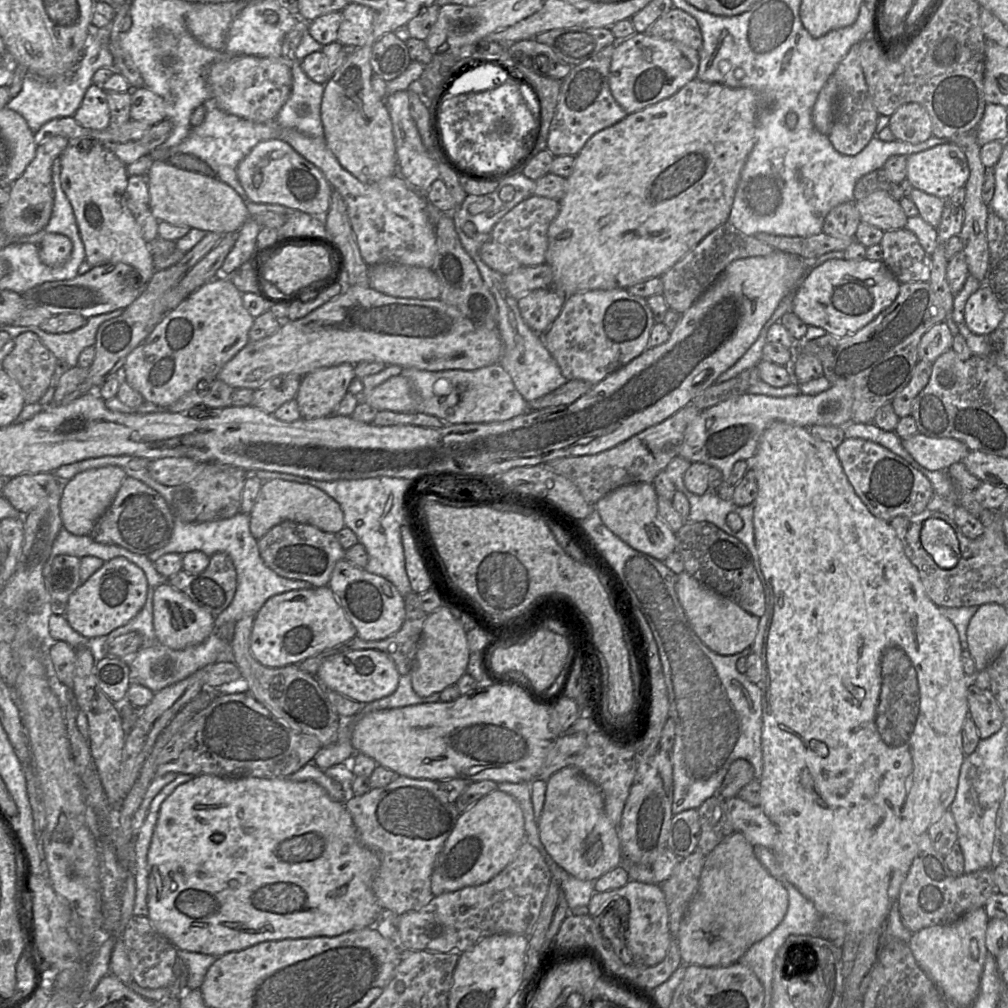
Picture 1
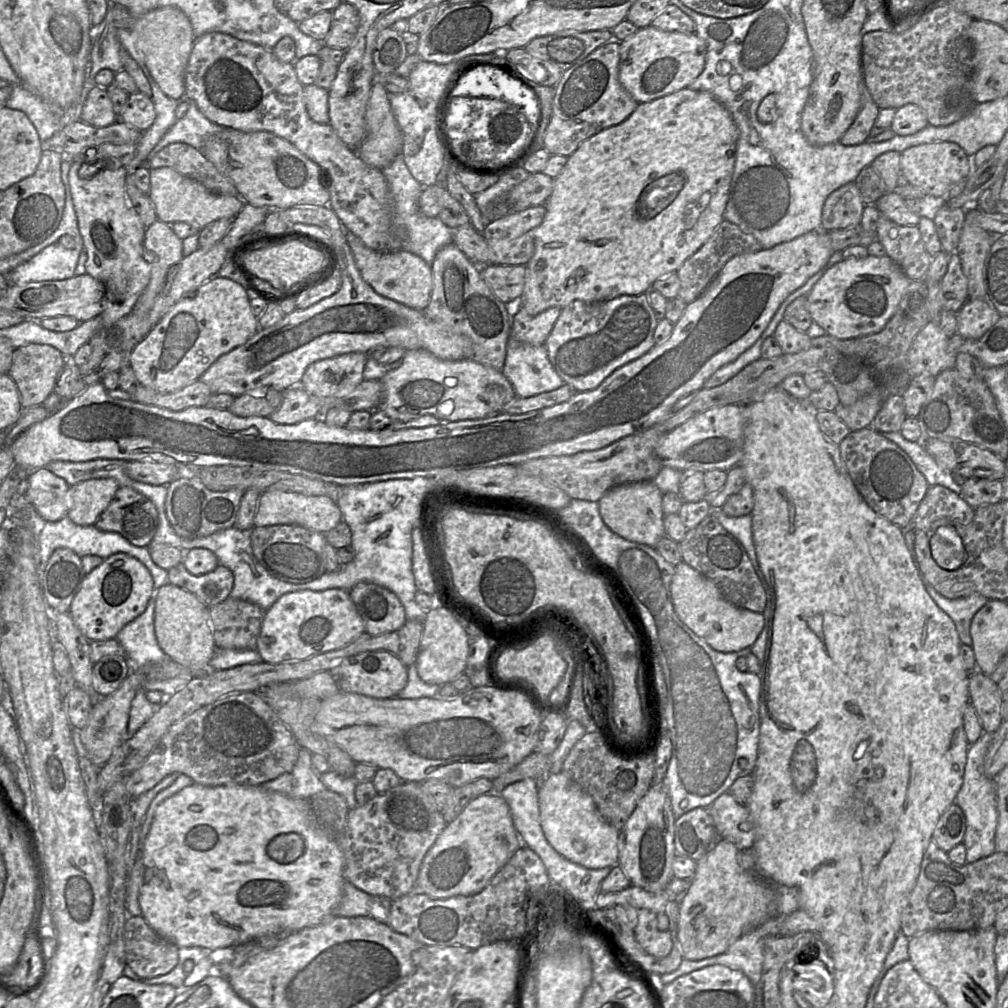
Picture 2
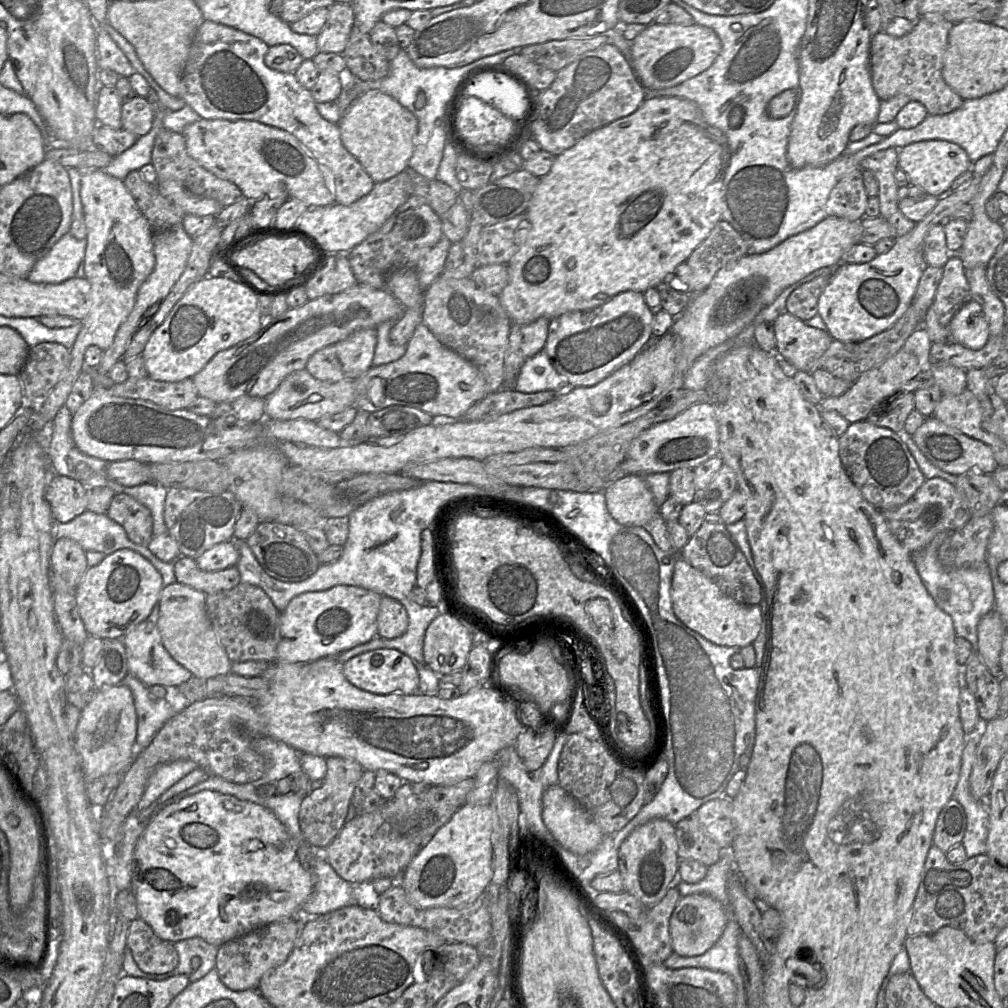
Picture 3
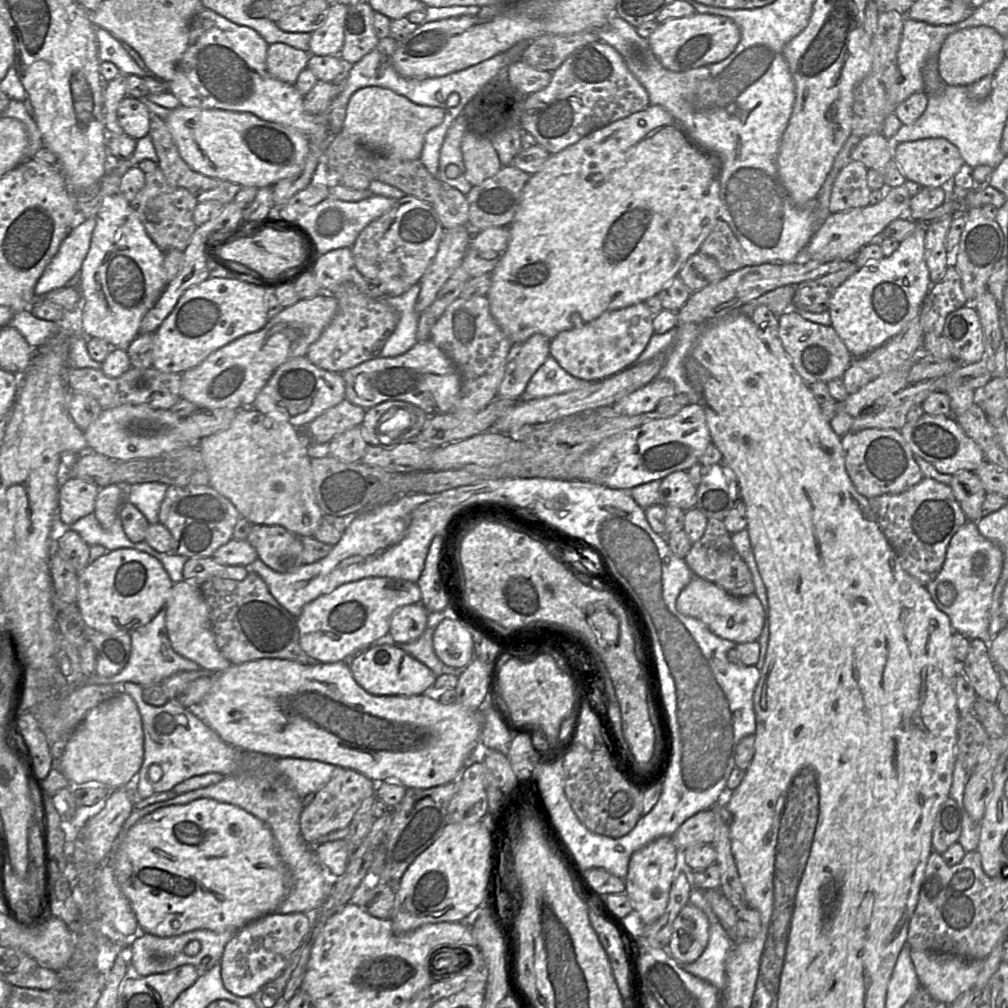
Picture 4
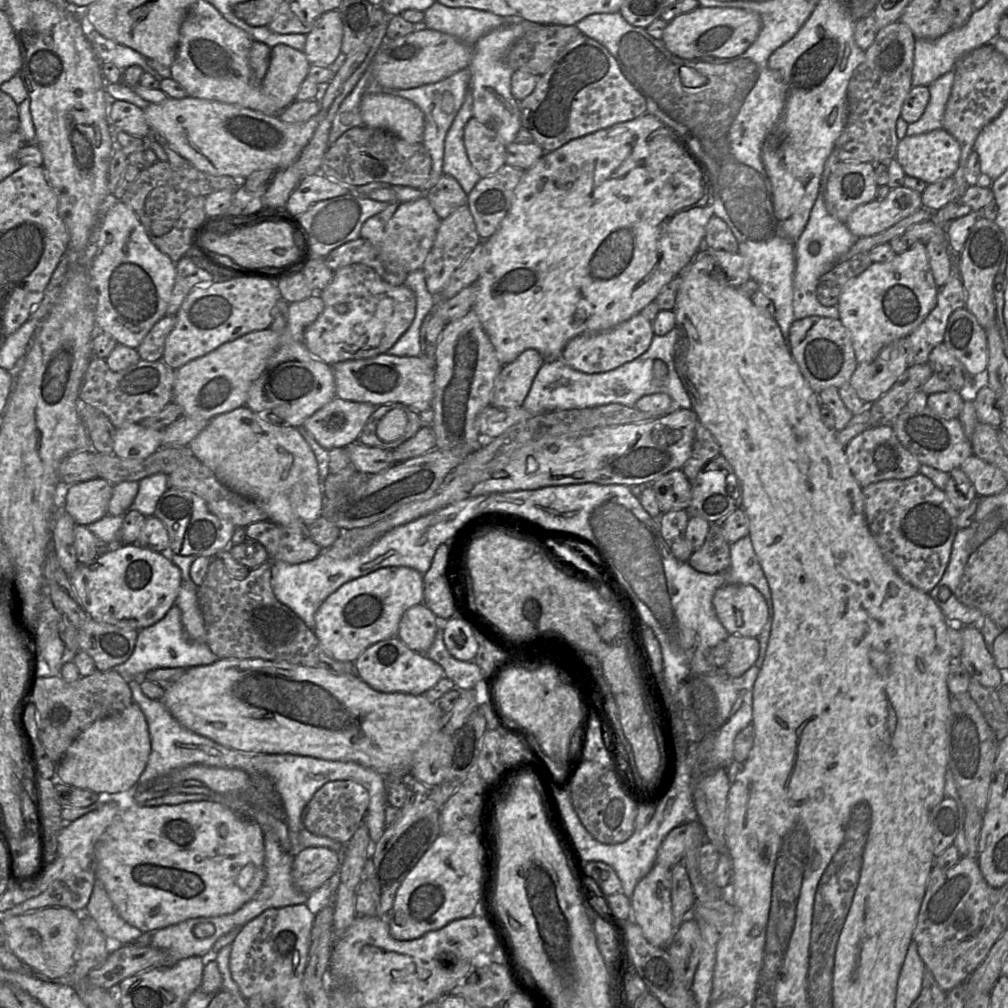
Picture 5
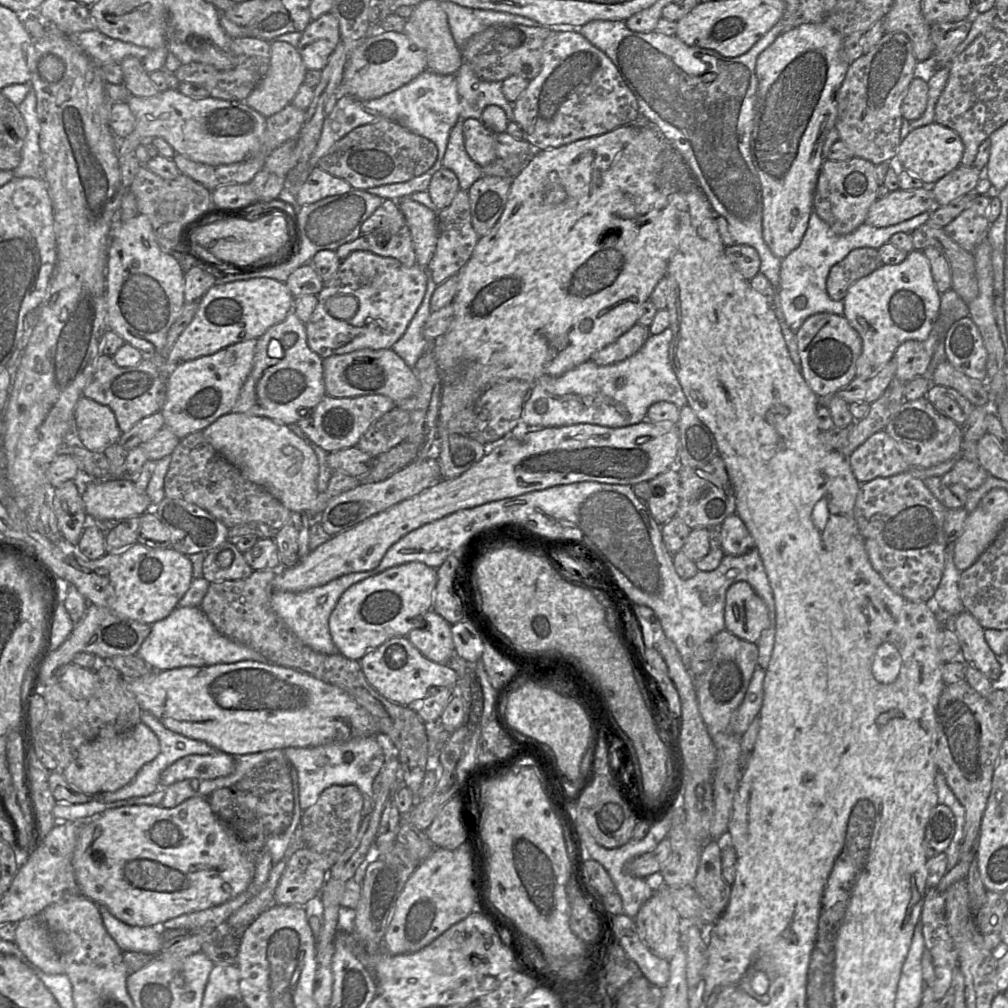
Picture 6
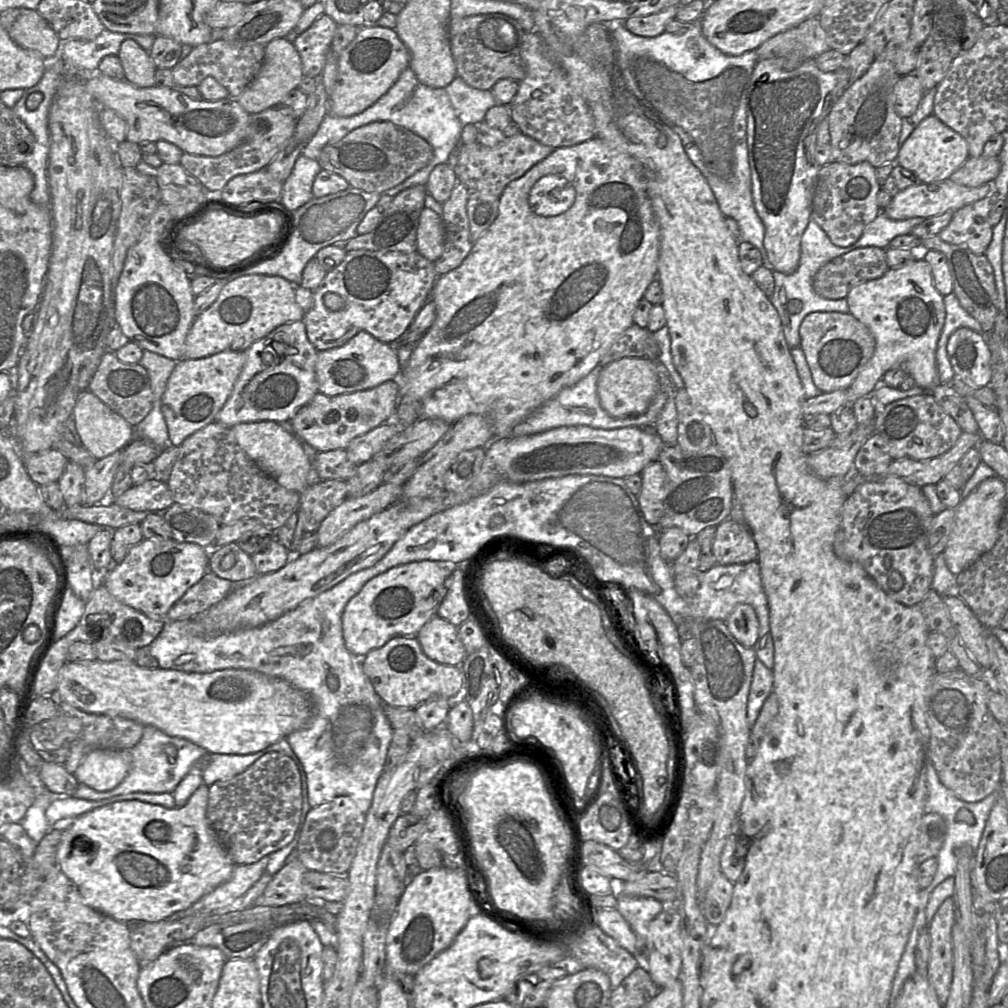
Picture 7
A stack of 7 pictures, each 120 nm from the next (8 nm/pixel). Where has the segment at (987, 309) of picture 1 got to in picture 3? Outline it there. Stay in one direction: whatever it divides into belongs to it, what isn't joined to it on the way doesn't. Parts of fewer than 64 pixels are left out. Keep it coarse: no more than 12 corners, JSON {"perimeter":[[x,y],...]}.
{"perimeter":[[970,300],[948,324],[954,342],[971,350],[990,335],[980,305]]}

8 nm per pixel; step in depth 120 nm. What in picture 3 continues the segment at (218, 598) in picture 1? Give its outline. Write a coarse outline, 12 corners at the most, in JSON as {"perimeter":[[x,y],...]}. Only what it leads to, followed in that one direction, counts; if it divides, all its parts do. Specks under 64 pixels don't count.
{"perimeter":[[196,560],[173,562],[176,582],[204,594],[240,583],[236,567],[208,572]]}

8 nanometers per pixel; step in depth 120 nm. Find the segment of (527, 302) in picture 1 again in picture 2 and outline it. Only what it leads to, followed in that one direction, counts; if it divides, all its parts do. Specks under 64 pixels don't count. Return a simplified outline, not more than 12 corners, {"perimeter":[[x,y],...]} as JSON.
{"perimeter":[[513,306],[511,336],[533,346],[543,345],[562,308],[530,315]]}

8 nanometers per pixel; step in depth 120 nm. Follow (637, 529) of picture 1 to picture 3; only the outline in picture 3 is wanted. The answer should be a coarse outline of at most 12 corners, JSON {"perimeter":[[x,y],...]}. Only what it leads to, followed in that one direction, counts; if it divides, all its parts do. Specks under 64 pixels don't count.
{"perimeter":[[643,475],[604,491],[621,525],[645,527],[659,514]]}

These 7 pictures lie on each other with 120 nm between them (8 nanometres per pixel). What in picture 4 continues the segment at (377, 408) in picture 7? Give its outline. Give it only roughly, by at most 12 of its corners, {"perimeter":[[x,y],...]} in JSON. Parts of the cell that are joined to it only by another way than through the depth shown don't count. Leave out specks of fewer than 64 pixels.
{"perimeter":[[345,398],[303,429],[328,444],[360,426],[364,408]]}

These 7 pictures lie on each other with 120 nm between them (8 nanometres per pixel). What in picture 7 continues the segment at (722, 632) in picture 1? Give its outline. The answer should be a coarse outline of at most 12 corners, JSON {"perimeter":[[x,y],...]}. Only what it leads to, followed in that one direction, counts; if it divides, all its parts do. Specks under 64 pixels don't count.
{"perimeter":[[737,605],[725,622],[741,645],[755,646],[759,621],[751,605]]}

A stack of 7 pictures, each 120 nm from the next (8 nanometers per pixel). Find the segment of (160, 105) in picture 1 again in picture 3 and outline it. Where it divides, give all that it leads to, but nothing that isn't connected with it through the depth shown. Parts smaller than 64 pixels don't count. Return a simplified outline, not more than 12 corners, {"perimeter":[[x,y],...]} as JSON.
{"perimeter":[[136,95],[121,106],[121,125],[140,137],[155,112]]}

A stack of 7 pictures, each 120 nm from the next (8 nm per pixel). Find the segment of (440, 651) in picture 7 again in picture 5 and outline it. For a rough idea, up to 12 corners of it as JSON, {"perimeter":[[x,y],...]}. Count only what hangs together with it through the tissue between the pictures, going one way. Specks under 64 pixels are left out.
{"perimeter":[[419,603],[404,612],[396,636],[425,654],[437,629]]}

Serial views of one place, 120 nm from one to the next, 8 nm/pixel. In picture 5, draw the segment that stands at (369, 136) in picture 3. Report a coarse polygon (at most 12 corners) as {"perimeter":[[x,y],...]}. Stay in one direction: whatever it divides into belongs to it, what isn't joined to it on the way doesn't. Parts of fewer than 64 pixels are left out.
{"perimeter":[[370,93],[363,125],[423,144],[425,119],[410,100]]}

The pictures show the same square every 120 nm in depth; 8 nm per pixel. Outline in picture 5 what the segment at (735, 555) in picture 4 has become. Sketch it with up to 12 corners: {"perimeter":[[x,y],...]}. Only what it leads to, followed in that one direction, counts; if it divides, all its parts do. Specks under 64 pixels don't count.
{"perimeter":[[710,523],[688,563],[716,574],[730,566],[730,543],[721,523]]}

